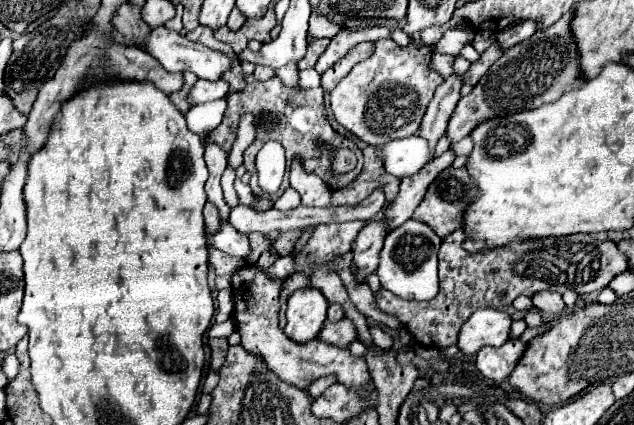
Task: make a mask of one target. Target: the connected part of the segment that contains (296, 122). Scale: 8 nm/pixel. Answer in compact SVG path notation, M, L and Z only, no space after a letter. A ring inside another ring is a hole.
M198 26L194 28L192 32L186 34L188 40L194 40L194 42L200 42L208 48L216 48L218 52L226 52L232 60L232 68L228 72L224 72L222 80L230 84L230 90L226 94L226 100L228 100L228 108L226 108L226 114L224 114L222 124L208 134L208 142L212 144L218 144L220 148L224 148L226 152L232 150L232 145L234 144L237 128L242 118L242 114L246 112L252 112L254 118L256 118L256 140L244 150L244 166L246 170L250 172L251 178L249 185L256 196L266 195L263 190L260 190L257 181L257 174L254 171L254 156L258 154L258 150L264 146L264 142L268 140L278 140L282 146L284 146L286 155L286 172L284 174L284 179L282 181L282 186L276 194L270 196L270 200L274 202L286 188L290 187L289 173L290 166L294 160L298 160L300 164L304 164L306 170L314 172L316 176L320 176L332 190L336 188L342 188L344 184L352 182L360 170L362 170L362 152L358 150L356 142L352 142L350 138L344 138L340 136L338 132L332 130L328 118L326 118L326 110L324 110L324 98L322 98L322 88L310 88L306 92L296 92L296 90L290 90L286 88L276 76L266 80L266 82L258 82L254 80L254 76L248 76L242 72L236 56L232 54L232 48L228 48L228 44L222 44L220 40L214 38L212 30L210 28L204 28L204 26ZM340 148L350 148L356 156L358 156L358 166L352 170L352 172L346 172L346 174L332 174L332 160L336 158L336 152Z

